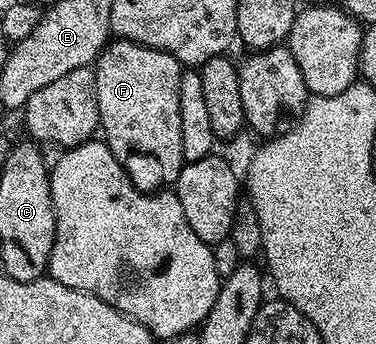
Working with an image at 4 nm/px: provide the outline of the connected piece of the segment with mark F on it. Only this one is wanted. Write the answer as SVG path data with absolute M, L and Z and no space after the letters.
M117 39L110 42L105 50L97 56L95 60L95 70L97 72L97 100L99 101L99 124L100 134L103 136L104 142L109 144L109 148L119 157L126 157L134 151L137 155L154 155L157 163L161 166L161 171L165 174L166 184L176 184L179 173L185 168L186 162L183 157L183 129L179 125L179 81L181 80L182 65L175 57L171 57L171 53L163 53L159 49L151 49L144 47L138 43L132 43L126 39Z

